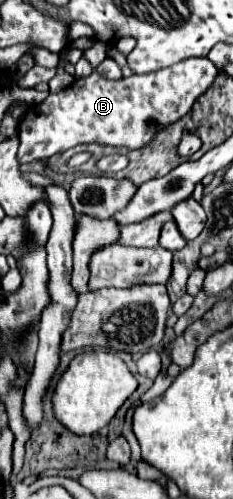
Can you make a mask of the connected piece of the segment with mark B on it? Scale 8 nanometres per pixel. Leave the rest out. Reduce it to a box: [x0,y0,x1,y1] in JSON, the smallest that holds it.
[17,57,217,163]

